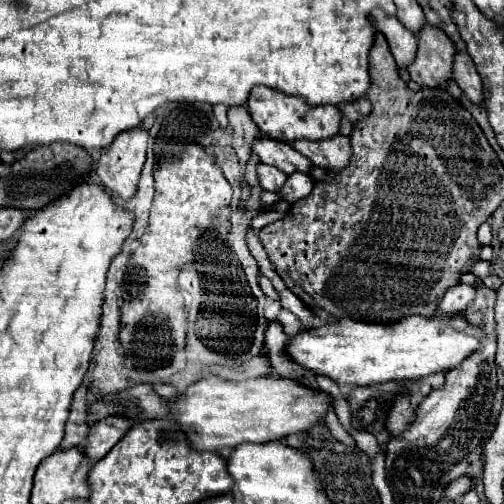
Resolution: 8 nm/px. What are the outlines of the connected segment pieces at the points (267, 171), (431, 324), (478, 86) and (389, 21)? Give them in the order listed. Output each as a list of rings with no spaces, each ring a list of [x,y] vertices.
[[[264,163],[258,165],[258,177],[260,177],[260,185],[266,191],[274,191],[274,193],[278,193],[288,179],[286,173],[282,173],[280,169],[276,169],[272,165],[264,165]]]
[[[462,313],[450,317],[412,315],[394,323],[340,319],[336,323],[300,331],[290,339],[286,351],[302,367],[328,375],[340,385],[374,385],[448,373],[448,369],[454,369],[466,357],[470,357],[470,353],[480,347],[482,339],[482,327],[466,321]]]
[[[462,51],[462,53],[456,53],[456,59],[454,59],[454,81],[458,83],[458,87],[464,91],[464,95],[476,103],[476,105],[482,105],[482,95],[484,95],[484,85],[482,85],[482,79],[476,71],[476,65],[472,61],[472,57]]]
[[[382,9],[372,11],[372,23],[374,27],[388,39],[390,51],[398,63],[400,69],[406,69],[412,65],[412,59],[416,59],[416,49],[418,49],[418,39],[414,33],[410,33],[396,17],[386,15]]]

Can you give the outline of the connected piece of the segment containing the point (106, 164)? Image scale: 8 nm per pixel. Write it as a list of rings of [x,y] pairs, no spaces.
[[[138,125],[120,133],[114,143],[102,149],[96,161],[96,175],[102,187],[120,199],[132,199],[138,189],[140,171],[146,161],[148,131]]]

